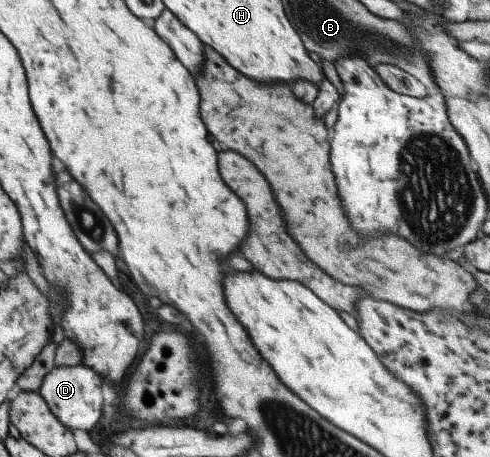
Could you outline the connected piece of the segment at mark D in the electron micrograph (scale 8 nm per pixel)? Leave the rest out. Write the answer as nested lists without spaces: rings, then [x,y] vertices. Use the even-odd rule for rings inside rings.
[[[85,365],[53,366],[42,378],[36,392],[47,403],[48,409],[70,431],[84,429],[88,431],[101,419],[102,395],[100,384],[102,377]]]

